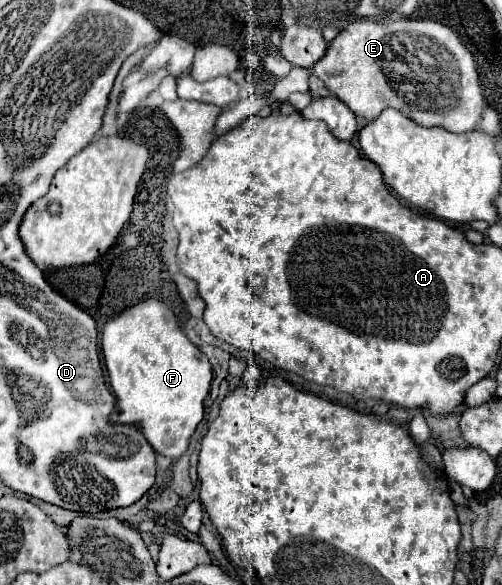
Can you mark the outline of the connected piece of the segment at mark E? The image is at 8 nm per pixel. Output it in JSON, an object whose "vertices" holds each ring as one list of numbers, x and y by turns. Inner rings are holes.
{"vertices":[[400,19,390,23,390,27,374,21,354,21,340,31,340,35,328,45,326,55,312,65,310,71,320,77,328,89,358,117,368,121,376,119,384,109,394,107,420,125,440,125,452,133,466,133,478,129,482,111,486,109,480,75,472,53,460,41,454,29,432,19],[394,43,398,43,398,47,406,47,406,51,394,51]]}

